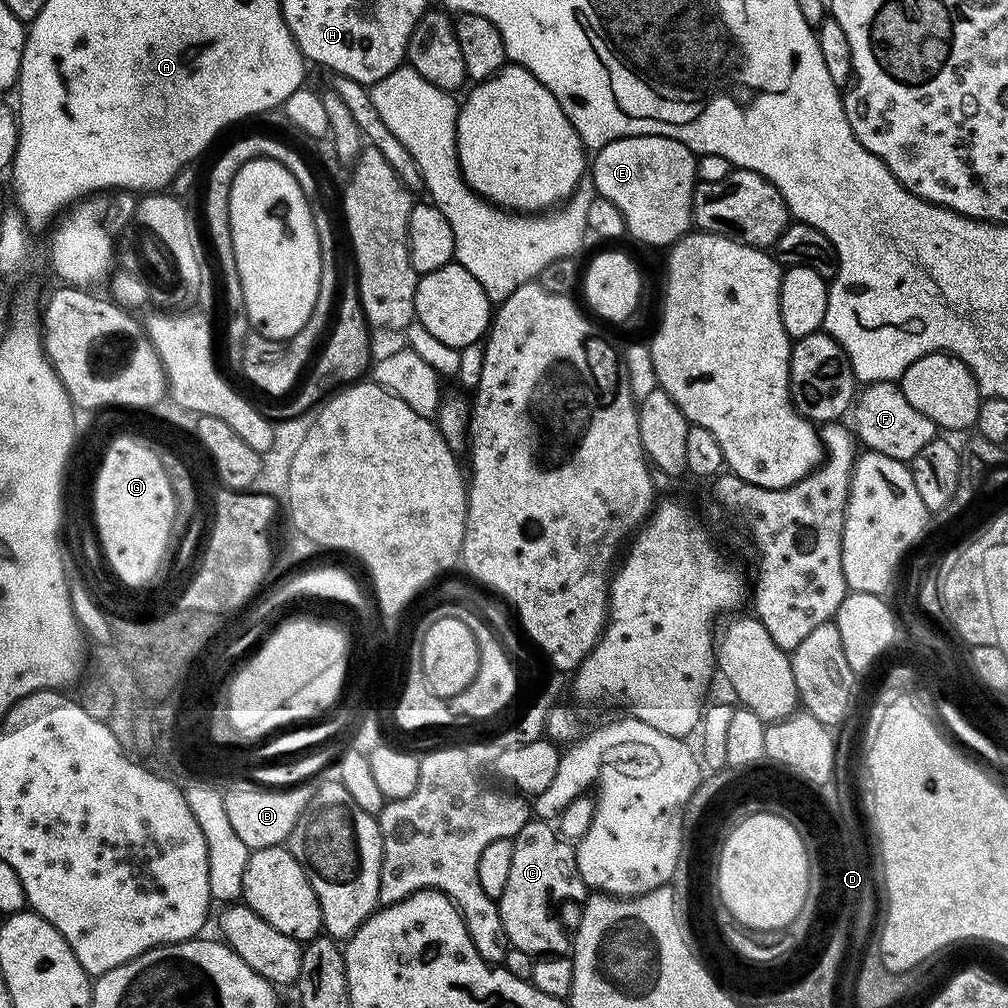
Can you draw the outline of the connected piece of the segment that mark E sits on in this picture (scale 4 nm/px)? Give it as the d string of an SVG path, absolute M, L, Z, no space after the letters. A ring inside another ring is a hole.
M623 136L620 140L612 140L609 144L603 145L599 149L600 153L596 156L596 161L591 161L590 176L592 172L592 180L596 183L596 188L601 197L610 202L614 202L614 206L618 206L618 210L622 210L622 218L628 227L627 235L633 236L636 240L641 240L644 244L664 244L663 246L671 246L685 235L693 227L694 217L692 214L692 202L696 195L696 185L698 177L696 177L696 160L697 153L690 151L685 144L678 142L674 138L666 138L665 136Z

